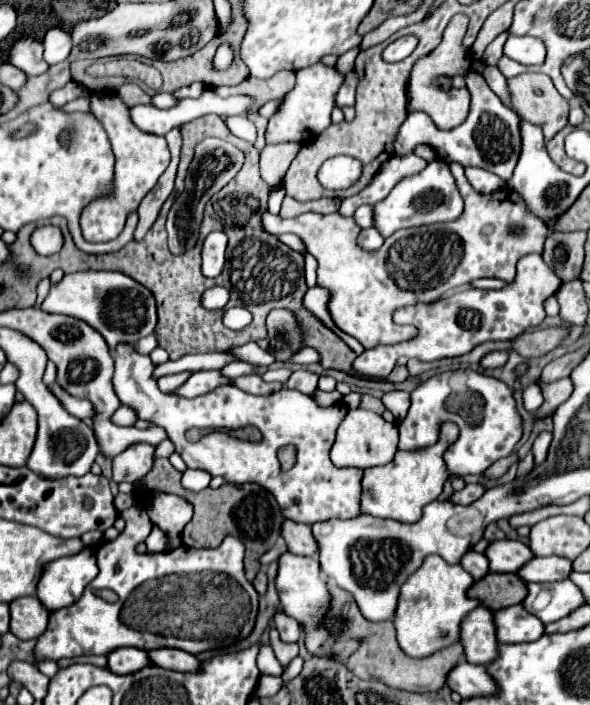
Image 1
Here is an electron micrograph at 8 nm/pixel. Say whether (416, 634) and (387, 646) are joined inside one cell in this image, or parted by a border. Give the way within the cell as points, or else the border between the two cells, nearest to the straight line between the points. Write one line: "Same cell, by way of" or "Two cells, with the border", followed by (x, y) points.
Two cells, with the border (392, 621), (396, 629), (399, 647), (412, 658), (422, 659), (429, 657), (429, 655), (441, 651), (441, 649), (446, 649), (460, 642)

